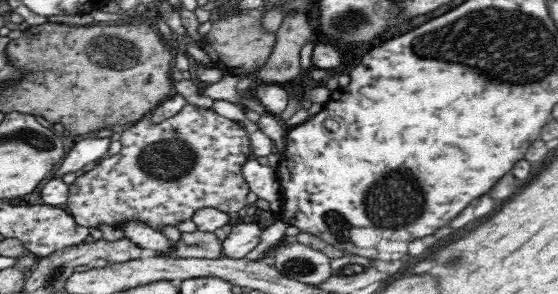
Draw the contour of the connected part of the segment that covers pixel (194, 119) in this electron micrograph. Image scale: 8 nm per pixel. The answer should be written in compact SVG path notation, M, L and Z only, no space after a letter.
M188 102L175 116L163 122L153 123L151 119L147 120L143 117L133 124L125 126L125 130L118 138L122 144L122 148L118 154L110 157L105 156L94 169L87 171L82 176L78 176L75 181L69 185L69 196L65 208L68 214L73 216L77 225L95 229L99 229L100 226L105 225L115 226L121 229L121 226L130 221L141 221L141 223L151 226L151 229L161 231L164 226L177 226L184 220L192 219L197 211L204 208L216 208L225 212L227 215L230 215L230 213L240 213L247 208L247 194L249 194L250 186L243 178L241 168L245 162L253 158L254 155L250 145L249 135L241 123L221 116L215 113L211 108L195 106Z

